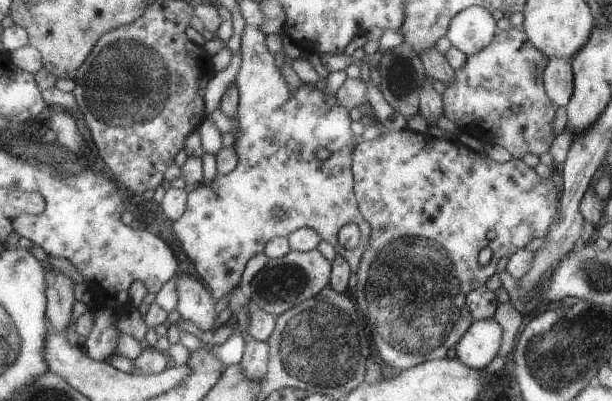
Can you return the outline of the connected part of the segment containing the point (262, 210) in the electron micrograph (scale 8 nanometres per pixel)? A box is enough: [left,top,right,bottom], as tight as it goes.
[171,24,370,301]

